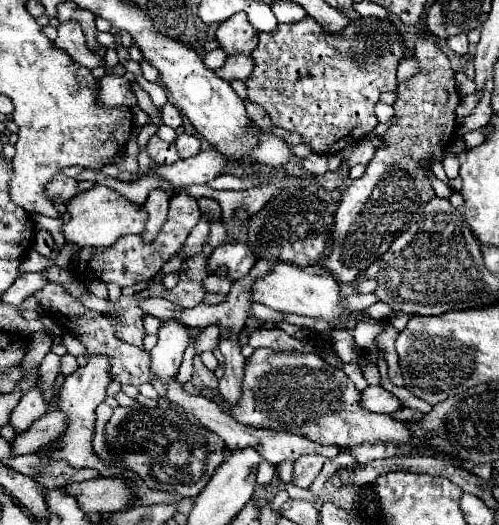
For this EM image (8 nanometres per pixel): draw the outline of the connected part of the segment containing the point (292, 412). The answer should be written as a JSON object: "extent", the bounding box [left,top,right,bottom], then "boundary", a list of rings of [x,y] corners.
{"extent":[233,349,433,455],"boundary":[[[257,349],[245,365],[243,397],[233,409],[233,417],[243,425],[263,429],[285,429],[309,437],[323,445],[353,447],[363,441],[393,441],[419,445],[421,455],[433,453],[429,447],[421,447],[421,439],[411,437],[403,421],[395,421],[389,415],[369,413],[359,407],[361,391],[355,389],[343,369],[325,363],[313,353],[275,353],[271,349]]]}

